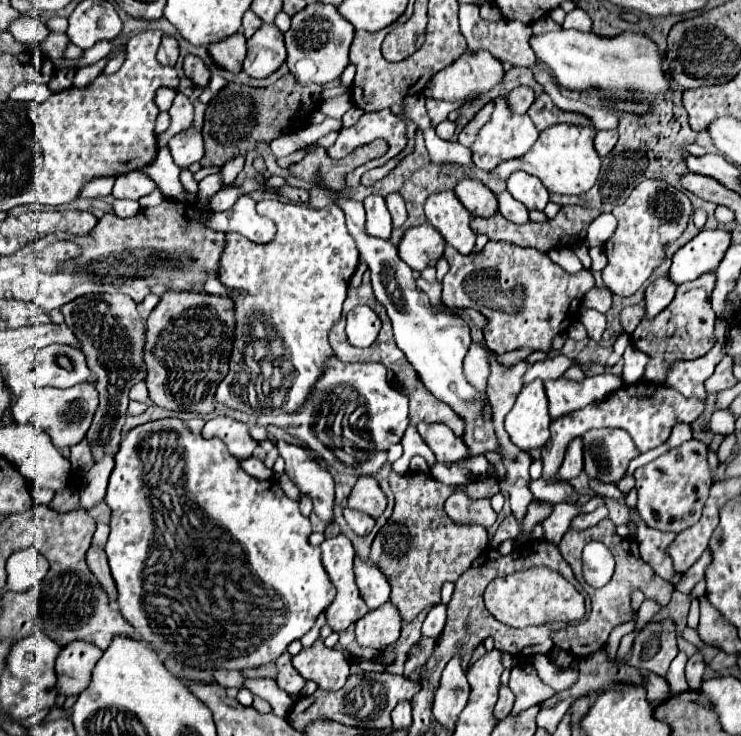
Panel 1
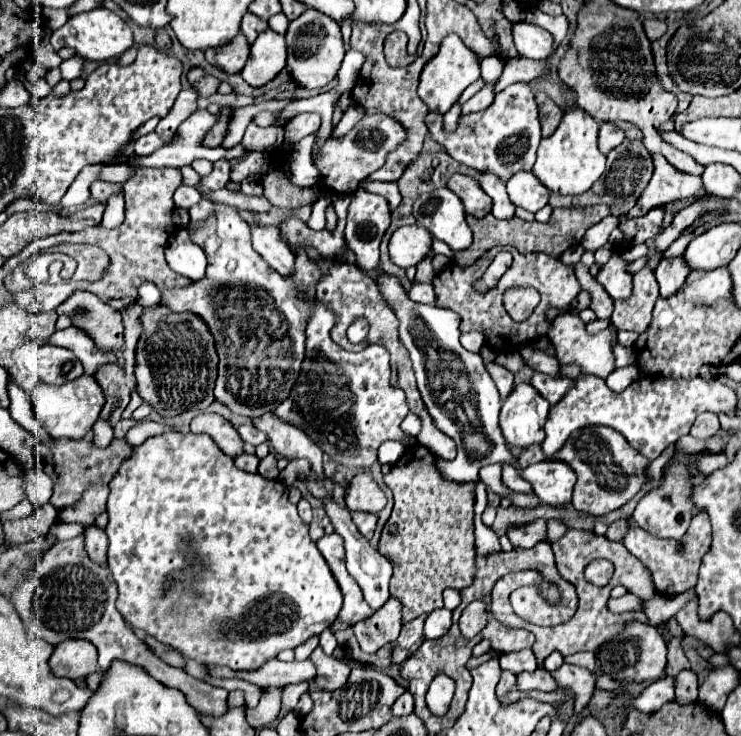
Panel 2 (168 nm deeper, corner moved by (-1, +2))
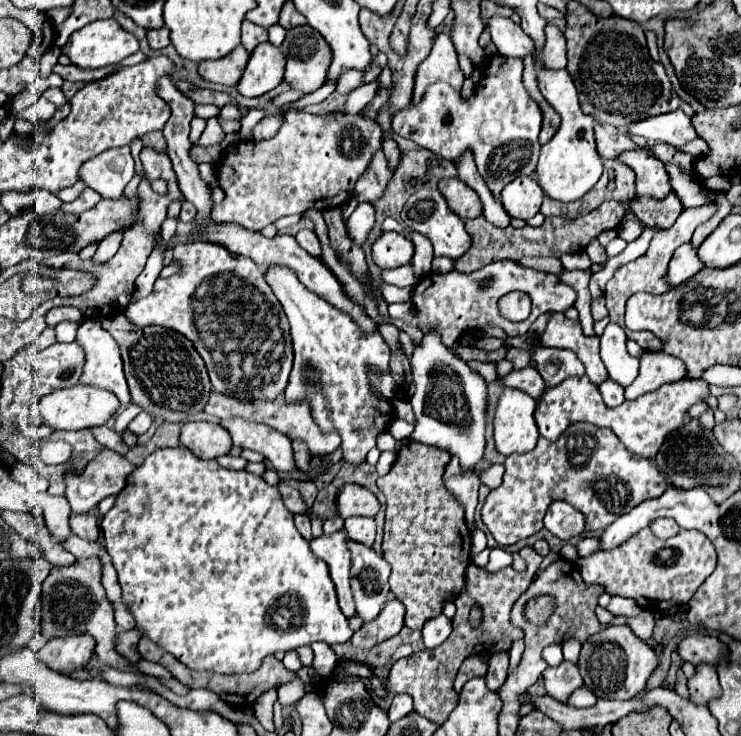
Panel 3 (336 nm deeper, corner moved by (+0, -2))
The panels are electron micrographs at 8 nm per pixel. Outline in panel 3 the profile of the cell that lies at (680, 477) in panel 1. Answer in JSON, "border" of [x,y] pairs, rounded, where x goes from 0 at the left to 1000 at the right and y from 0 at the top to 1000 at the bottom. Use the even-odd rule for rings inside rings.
{"border":[[[885,705],[880,713],[877,713],[877,721],[888,730],[888,732],[904,732],[910,727],[918,724],[918,716],[910,705]]]}

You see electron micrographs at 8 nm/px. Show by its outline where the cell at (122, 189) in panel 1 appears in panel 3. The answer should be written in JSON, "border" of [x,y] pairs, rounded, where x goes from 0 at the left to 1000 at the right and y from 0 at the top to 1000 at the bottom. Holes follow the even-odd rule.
{"border":[[[113,257],[105,270],[94,273],[94,276],[84,276],[84,287],[86,289],[111,289],[116,284],[124,284],[135,270],[138,268],[132,262],[127,262],[124,257]]]}

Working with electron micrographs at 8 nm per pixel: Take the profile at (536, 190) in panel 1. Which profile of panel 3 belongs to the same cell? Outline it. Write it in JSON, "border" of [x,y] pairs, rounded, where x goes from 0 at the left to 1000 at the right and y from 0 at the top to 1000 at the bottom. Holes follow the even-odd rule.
{"border":[[[696,240],[677,257],[677,281],[694,298],[713,298],[729,287],[734,260],[721,240]]]}

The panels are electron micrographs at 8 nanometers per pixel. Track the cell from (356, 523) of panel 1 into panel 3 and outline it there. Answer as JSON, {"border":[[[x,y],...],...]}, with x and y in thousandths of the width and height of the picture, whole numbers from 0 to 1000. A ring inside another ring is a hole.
{"border":[[[472,702],[464,711],[464,721],[475,735],[486,735],[494,743],[502,743],[507,730],[507,711],[499,702]]]}

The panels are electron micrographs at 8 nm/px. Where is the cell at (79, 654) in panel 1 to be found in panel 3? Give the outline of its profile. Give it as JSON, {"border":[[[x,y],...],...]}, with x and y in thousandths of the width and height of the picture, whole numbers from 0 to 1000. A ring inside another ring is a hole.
{"border":[[[121,863],[100,865],[73,865],[57,882],[51,882],[51,895],[78,914],[94,914],[97,909],[113,906],[124,893],[130,871]]]}

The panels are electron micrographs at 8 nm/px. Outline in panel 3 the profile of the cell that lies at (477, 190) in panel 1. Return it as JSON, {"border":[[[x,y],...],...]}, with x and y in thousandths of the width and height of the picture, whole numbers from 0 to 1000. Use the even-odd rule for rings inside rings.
{"border":[[[596,243],[591,249],[591,260],[602,268],[607,287],[613,287],[621,298],[640,298],[650,292],[648,268],[621,243]]]}

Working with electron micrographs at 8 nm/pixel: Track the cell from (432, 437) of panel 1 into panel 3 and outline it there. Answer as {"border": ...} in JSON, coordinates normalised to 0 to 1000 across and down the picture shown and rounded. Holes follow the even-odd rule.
{"border":[[[532,567],[532,572],[526,575],[526,583],[524,583],[524,588],[532,594],[532,596],[553,596],[553,591],[556,591],[556,577],[553,575],[548,575],[548,572],[543,572],[543,569],[537,569],[537,567]]]}

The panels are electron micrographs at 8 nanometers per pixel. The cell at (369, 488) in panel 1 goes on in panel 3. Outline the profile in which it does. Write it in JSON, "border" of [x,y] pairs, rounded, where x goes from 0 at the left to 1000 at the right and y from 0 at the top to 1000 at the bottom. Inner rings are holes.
{"border":[[[464,659],[462,664],[456,664],[453,692],[456,692],[456,700],[464,705],[478,702],[478,700],[505,702],[513,692],[513,683],[494,662]]]}

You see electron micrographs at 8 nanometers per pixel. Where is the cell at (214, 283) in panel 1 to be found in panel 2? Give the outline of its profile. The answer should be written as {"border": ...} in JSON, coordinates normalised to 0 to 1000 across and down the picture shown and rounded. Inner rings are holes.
{"border":[[[252,311],[239,314],[239,319],[231,322],[225,338],[223,338],[223,349],[228,355],[228,363],[250,376],[258,379],[274,379],[277,376],[277,363],[279,363],[279,352],[274,338],[258,327],[258,319]]]}

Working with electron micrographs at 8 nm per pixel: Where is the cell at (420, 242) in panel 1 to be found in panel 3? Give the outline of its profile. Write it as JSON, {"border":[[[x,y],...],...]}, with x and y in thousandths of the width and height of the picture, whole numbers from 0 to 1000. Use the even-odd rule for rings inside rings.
{"border":[[[516,317],[505,333],[502,333],[502,349],[505,357],[513,365],[532,365],[532,363],[543,363],[548,357],[556,355],[559,346],[559,333],[553,325],[548,325],[540,317]]]}

